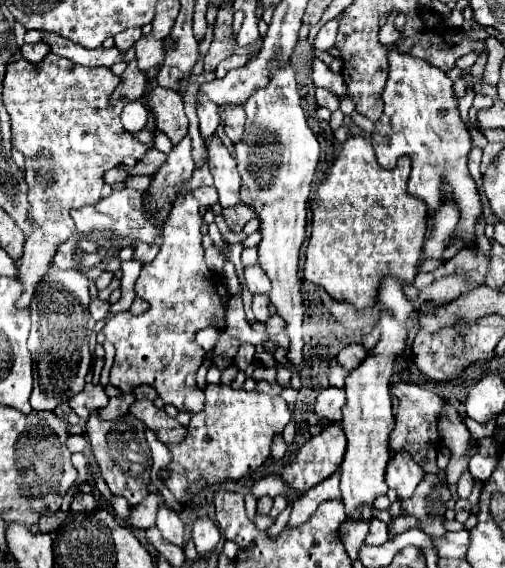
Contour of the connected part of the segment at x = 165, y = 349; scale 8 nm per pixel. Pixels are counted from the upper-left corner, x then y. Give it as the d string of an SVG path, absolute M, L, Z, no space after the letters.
M200 186L198 190L188 190L184 196L178 194L174 206L168 214L164 224L162 248L152 264L144 266L140 278L136 280L136 296L150 304L150 310L142 316L130 318L130 314L116 314L104 326L104 336L116 348L116 358L110 370L110 386L116 386L120 392L132 392L140 384L150 384L156 388L158 396L164 404L172 404L178 412L200 412L204 408L204 392L196 386L196 372L204 360L204 350L196 344L194 336L198 330L216 326L224 330L224 312L230 300L230 292L218 274L212 274L204 262L204 248L202 248L202 216L200 206L214 206L218 202L218 194L214 186Z

